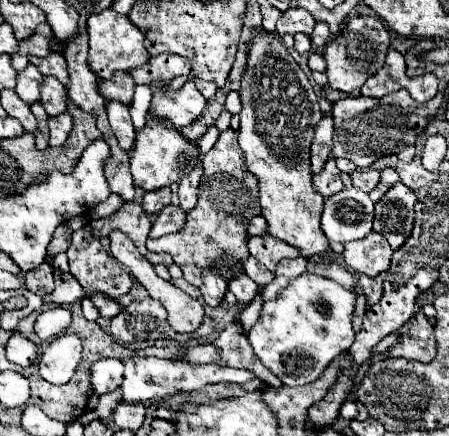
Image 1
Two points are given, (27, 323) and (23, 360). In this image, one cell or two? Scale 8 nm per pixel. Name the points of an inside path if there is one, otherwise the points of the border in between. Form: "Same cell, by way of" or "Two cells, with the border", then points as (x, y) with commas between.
Two cells, with the border (15, 332), (19, 332), (21, 335), (25, 335), (27, 339), (30, 339), (37, 346), (37, 348)

